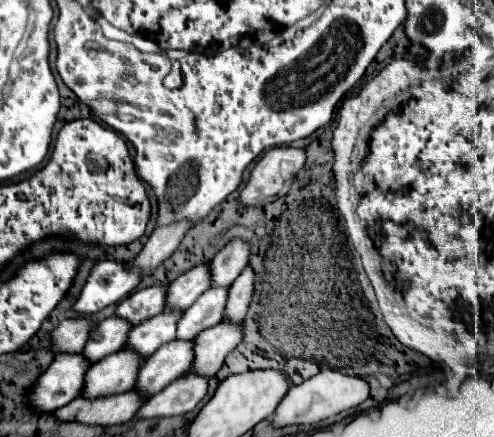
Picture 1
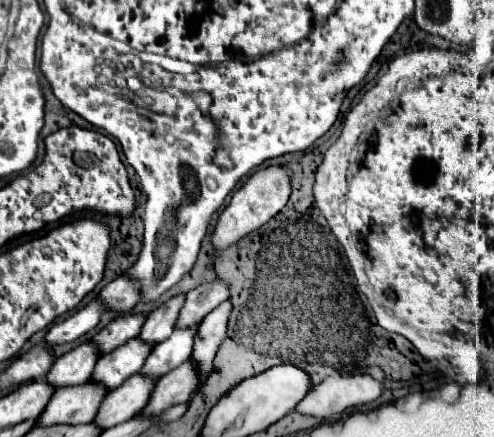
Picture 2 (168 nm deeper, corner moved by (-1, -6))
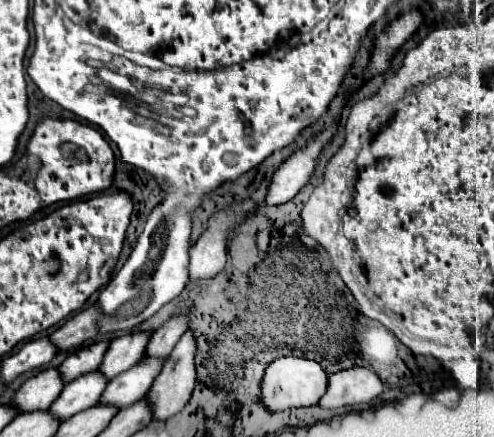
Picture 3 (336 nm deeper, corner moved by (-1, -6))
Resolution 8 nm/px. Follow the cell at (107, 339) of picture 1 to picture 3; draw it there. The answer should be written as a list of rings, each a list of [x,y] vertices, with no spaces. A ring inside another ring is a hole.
[[[50,368],[44,370],[32,378],[28,378],[14,394],[12,406],[18,410],[18,414],[34,412],[34,410],[46,410],[54,398],[62,392],[64,384],[58,378],[58,370]]]

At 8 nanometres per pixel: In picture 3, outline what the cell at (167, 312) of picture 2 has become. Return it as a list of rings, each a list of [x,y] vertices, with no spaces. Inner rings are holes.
[[[142,332],[126,334],[110,340],[110,346],[102,358],[102,364],[98,366],[98,372],[104,374],[108,380],[126,372],[130,366],[142,360],[148,340],[150,334],[142,334]]]

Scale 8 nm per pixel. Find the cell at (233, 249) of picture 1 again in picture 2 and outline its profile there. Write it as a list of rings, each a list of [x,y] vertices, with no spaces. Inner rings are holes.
[[[204,282],[202,286],[196,286],[186,294],[186,304],[180,310],[176,328],[186,328],[192,326],[194,322],[200,322],[220,302],[228,300],[228,294],[230,294],[228,282],[210,282],[210,284]]]

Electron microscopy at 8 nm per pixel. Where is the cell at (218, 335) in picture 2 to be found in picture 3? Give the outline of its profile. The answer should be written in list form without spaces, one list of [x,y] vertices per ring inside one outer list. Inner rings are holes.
[[[192,332],[182,334],[182,338],[174,346],[174,350],[168,356],[168,360],[164,362],[158,378],[152,382],[152,386],[146,394],[146,400],[150,402],[150,410],[152,410],[152,420],[166,420],[166,418],[178,414],[186,406],[186,402],[190,400],[192,390],[194,390],[194,380],[196,380],[194,350],[196,350],[196,342],[194,342]]]

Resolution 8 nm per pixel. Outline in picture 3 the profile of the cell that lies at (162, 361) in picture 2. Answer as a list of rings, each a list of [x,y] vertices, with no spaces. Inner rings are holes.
[[[146,358],[124,374],[118,374],[118,378],[108,382],[98,404],[124,410],[126,406],[132,406],[134,402],[142,400],[150,390],[154,378],[160,374],[162,364],[164,358]]]

